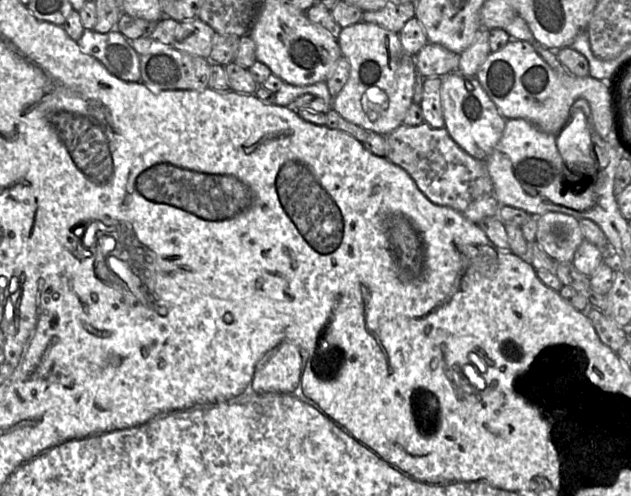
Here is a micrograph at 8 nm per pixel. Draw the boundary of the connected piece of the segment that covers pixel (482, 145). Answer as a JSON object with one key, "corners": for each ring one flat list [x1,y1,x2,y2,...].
{"corners":[[458,72,442,77,441,103,445,129,451,138,470,156,485,161,502,137,506,119,495,103,474,77,465,77]]}

